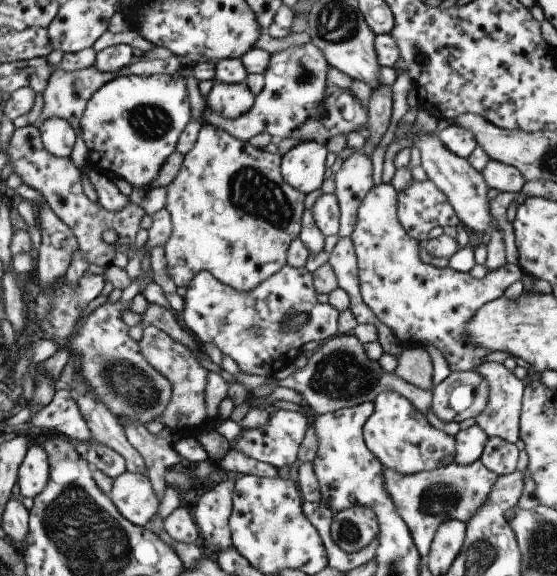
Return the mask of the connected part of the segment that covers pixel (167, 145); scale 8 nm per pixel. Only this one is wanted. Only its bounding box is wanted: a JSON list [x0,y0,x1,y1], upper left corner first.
[80,70,191,189]

